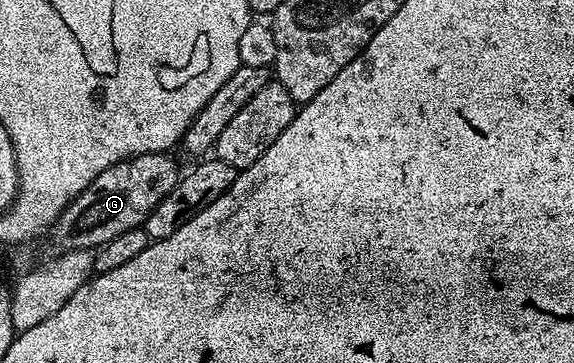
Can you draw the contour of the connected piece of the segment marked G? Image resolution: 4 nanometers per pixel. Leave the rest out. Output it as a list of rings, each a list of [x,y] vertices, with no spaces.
[[[169,153],[141,154],[135,158],[125,158],[112,168],[100,172],[80,196],[67,204],[65,212],[59,216],[52,227],[54,242],[62,252],[89,250],[108,244],[123,232],[145,227],[146,218],[176,188],[180,177],[178,162],[169,158]]]

